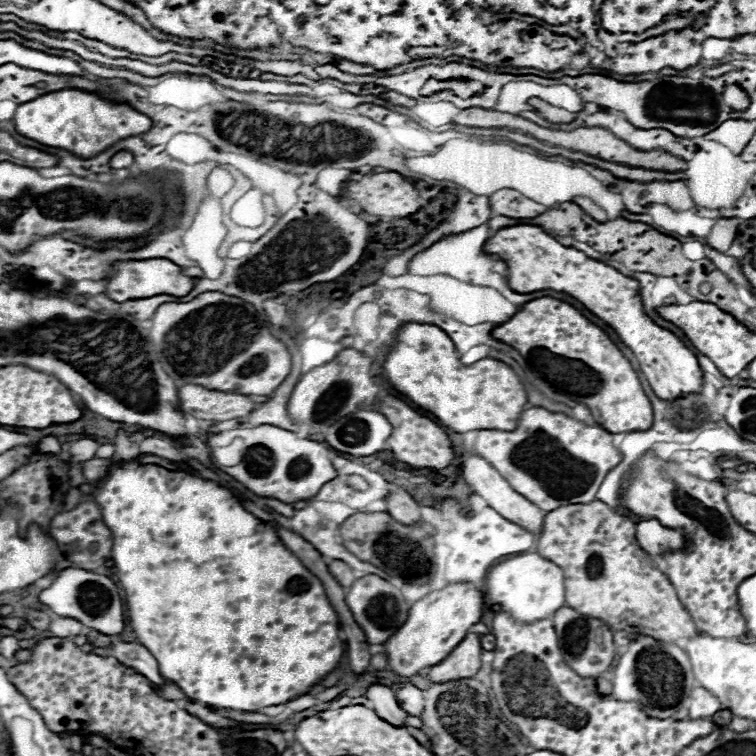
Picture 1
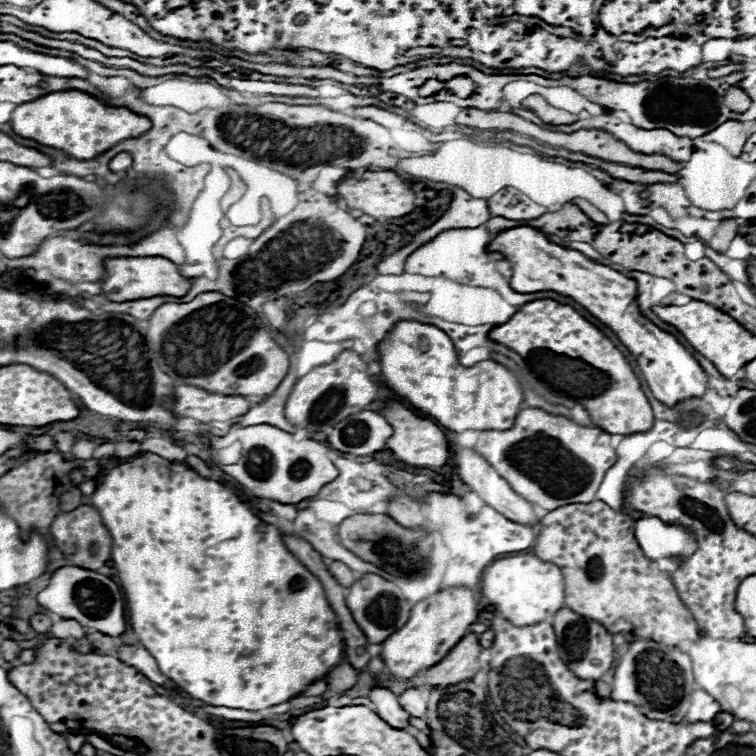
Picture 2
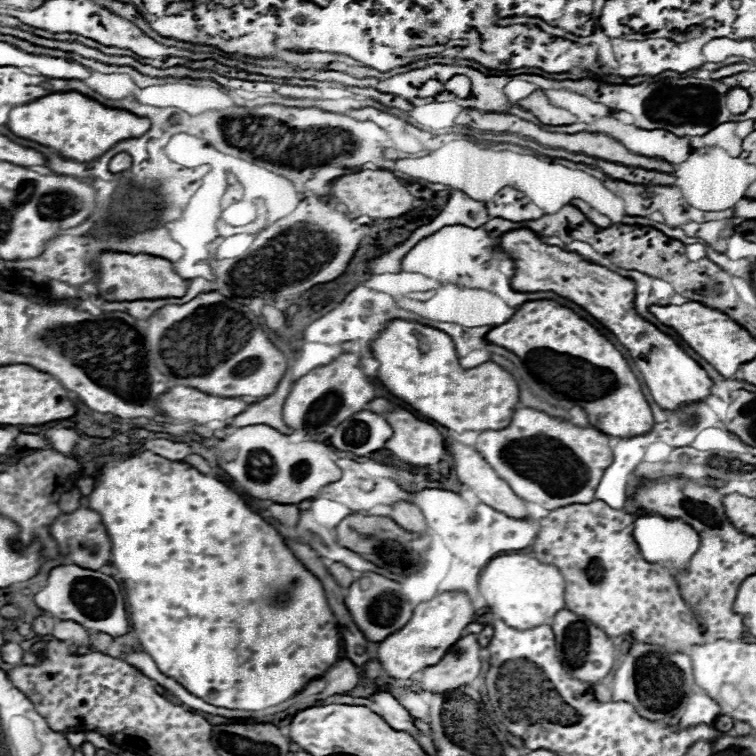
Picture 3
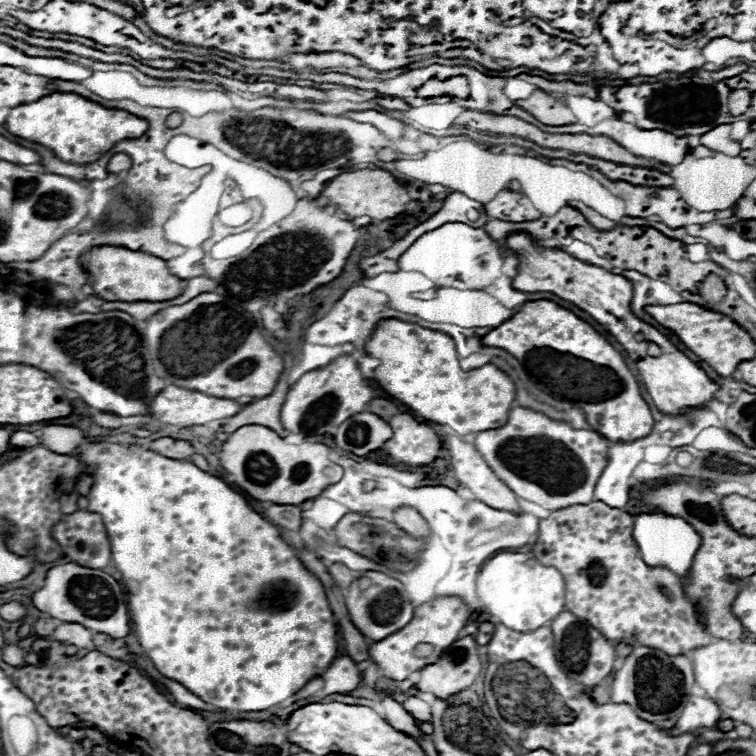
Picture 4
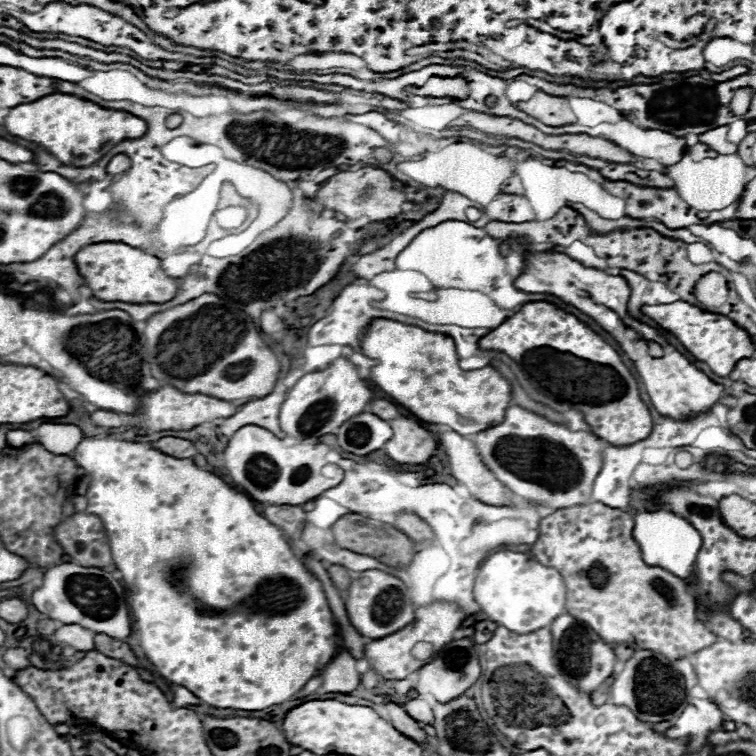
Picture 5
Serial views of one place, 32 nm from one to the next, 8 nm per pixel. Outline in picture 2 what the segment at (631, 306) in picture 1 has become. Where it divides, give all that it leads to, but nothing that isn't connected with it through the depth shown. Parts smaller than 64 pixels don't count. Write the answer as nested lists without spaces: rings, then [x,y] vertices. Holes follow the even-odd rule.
[[[520,226],[500,232],[492,240],[490,250],[500,252],[510,260],[512,290],[522,294],[552,290],[562,296],[570,296],[574,302],[584,306],[594,318],[598,318],[602,324],[612,328],[618,340],[636,358],[638,368],[644,380],[648,382],[648,388],[654,394],[654,398],[660,400],[664,406],[672,408],[680,400],[690,400],[706,394],[708,378],[706,372],[700,368],[700,364],[694,360],[694,356],[672,334],[660,330],[656,324],[652,324],[648,318],[644,318],[638,312],[636,282],[632,278],[626,278],[604,264],[588,260],[584,254],[576,250],[550,244],[542,232],[530,226]]]

